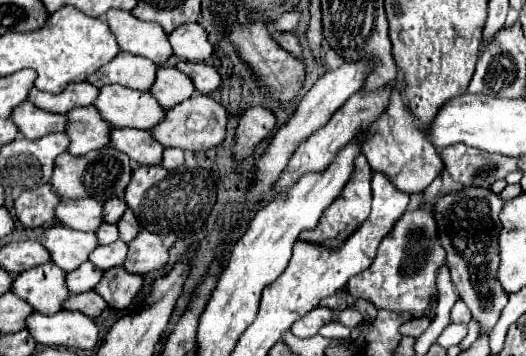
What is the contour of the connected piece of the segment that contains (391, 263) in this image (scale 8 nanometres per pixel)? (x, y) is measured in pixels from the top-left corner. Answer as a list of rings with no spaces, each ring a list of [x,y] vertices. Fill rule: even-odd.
[[[420,207],[402,215],[400,223],[382,239],[372,267],[354,279],[360,281],[360,297],[372,301],[378,309],[416,311],[416,319],[420,319],[430,307],[430,299],[436,295],[436,273],[444,263],[444,247],[440,247],[436,239],[432,211],[430,207]]]

